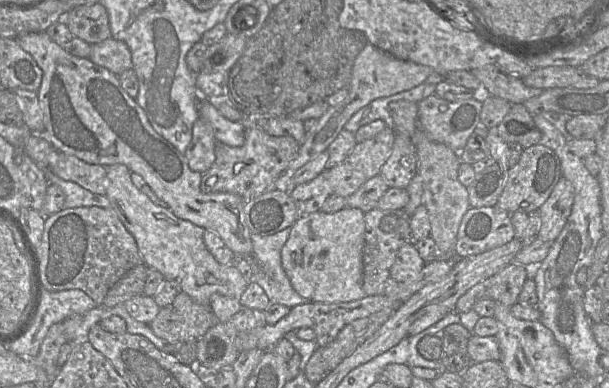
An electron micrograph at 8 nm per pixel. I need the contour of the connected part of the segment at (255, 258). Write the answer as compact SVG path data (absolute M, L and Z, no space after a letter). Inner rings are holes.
M287 227L282 231L279 231L272 235L259 235L259 234L252 234L251 235L251 241L253 245L253 250L250 255L247 255L245 257L238 257L238 258L245 258L249 261L252 270L253 270L253 282L256 282L258 285L260 285L265 293L267 294L271 304L281 304L284 306L287 306L288 308L293 308L299 304L303 304L307 301L303 297L301 297L292 287L290 280L288 276L286 275L282 264L281 264L281 250L286 243L286 241L289 238L291 231L291 227Z

